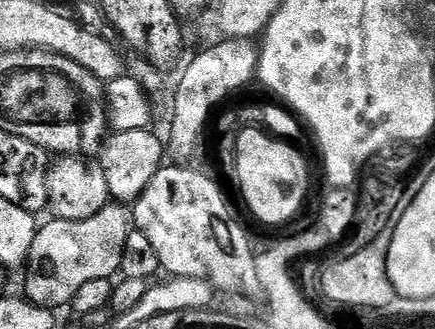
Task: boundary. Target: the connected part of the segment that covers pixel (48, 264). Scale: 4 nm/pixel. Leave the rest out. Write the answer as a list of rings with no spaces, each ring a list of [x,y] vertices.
[[[122,203],[106,205],[92,219],[76,219],[75,221],[59,221],[50,219],[46,226],[39,228],[32,239],[30,255],[24,262],[26,269],[26,293],[25,300],[31,301],[51,311],[58,311],[61,305],[69,306],[74,300],[76,291],[88,283],[88,279],[113,278],[122,268],[122,256],[124,255],[124,243],[128,239],[132,228],[132,217],[127,206]]]

